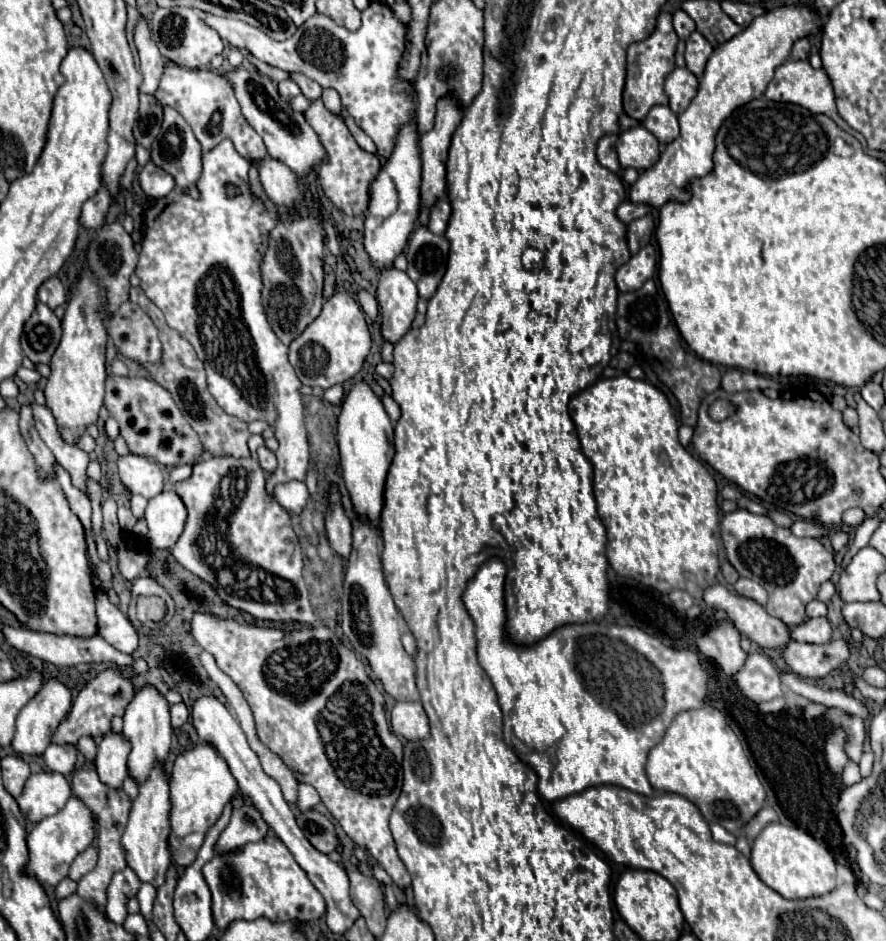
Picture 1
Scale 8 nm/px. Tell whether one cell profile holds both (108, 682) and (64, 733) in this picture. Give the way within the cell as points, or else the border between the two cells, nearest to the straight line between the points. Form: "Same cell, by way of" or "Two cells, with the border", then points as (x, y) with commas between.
Same cell, by way of (93, 684)

